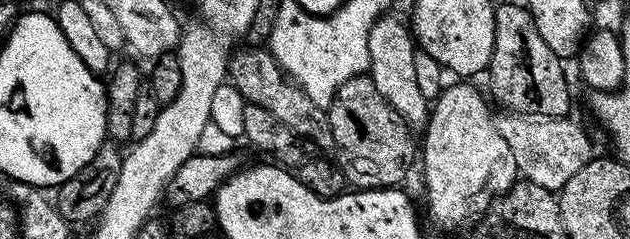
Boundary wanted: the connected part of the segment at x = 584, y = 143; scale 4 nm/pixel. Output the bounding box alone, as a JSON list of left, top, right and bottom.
[497,111,596,193]

